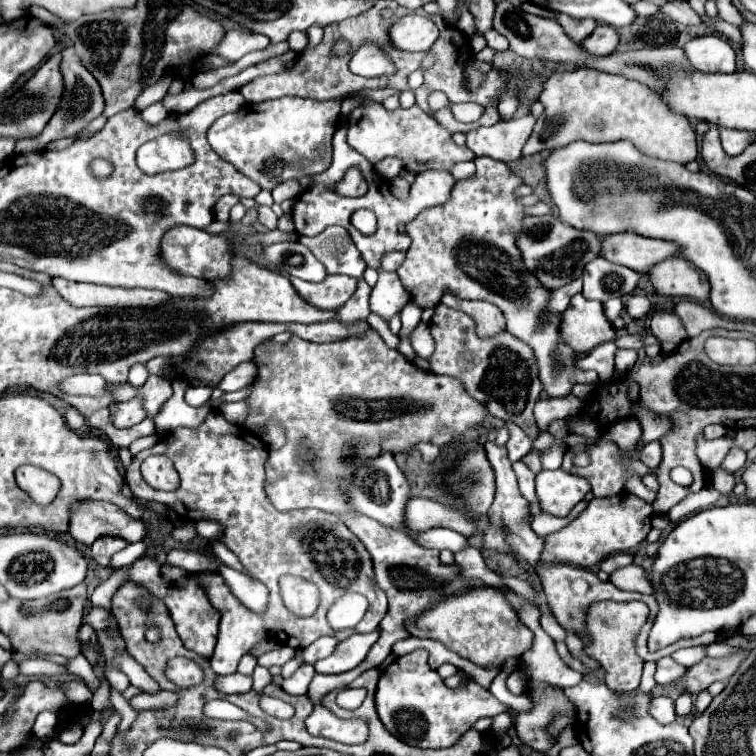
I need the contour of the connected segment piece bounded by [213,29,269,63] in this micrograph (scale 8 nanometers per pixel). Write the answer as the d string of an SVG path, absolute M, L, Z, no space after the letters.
M233 29L233 31L225 33L225 37L221 41L223 43L219 43L213 53L223 57L229 63L235 63L243 55L247 55L251 51L265 49L269 45L269 39L265 35L251 33L251 31L241 31L241 29Z

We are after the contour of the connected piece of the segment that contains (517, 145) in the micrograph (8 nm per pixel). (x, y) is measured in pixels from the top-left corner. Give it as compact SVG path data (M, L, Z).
M525 115L521 119L513 119L511 123L499 121L491 127L481 127L467 133L467 147L477 157L493 157L497 161L509 163L521 157L523 143L531 135L535 119Z

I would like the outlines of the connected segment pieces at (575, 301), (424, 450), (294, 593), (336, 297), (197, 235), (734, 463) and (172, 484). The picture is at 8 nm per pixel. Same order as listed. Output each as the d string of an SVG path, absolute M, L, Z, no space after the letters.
M581 293L573 295L569 307L563 311L559 335L577 355L589 353L597 345L617 337L613 325L603 313L603 305L583 299Z
M419 443L417 449L419 449L419 453L423 455L423 459L425 459L427 463L433 461L433 459L439 455L439 447L433 445L433 443Z
M285 575L279 581L281 587L281 599L283 605L297 617L309 617L315 613L319 607L319 589L315 583L295 577L295 575Z
M327 275L321 283L307 283L295 277L289 277L289 281L301 299L321 311L337 311L357 289L357 279L347 275Z
M175 225L163 235L161 259L163 263L167 263L169 269L199 279L223 279L231 271L227 241L221 235L209 235L201 229L193 229L187 225Z
M735 447L735 449L731 449L731 451L727 453L727 457L725 457L725 461L721 463L721 467L723 467L723 469L729 469L731 473L735 473L735 471L739 471L739 469L745 467L745 461L747 461L745 451L739 449L739 447Z
M151 455L143 463L143 471L145 471L145 467L147 467L147 483L153 489L161 489L161 491L177 489L179 473L173 467L169 457L165 457L165 455Z

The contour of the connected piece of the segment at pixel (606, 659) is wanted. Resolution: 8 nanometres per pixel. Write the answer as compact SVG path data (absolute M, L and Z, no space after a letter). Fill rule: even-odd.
M597 601L591 603L585 613L585 633L591 643L585 643L583 651L587 657L597 661L605 669L607 687L615 691L633 691L639 687L643 661L635 655L635 631L647 621L649 609L645 603L631 601L631 603L615 603L615 601Z

